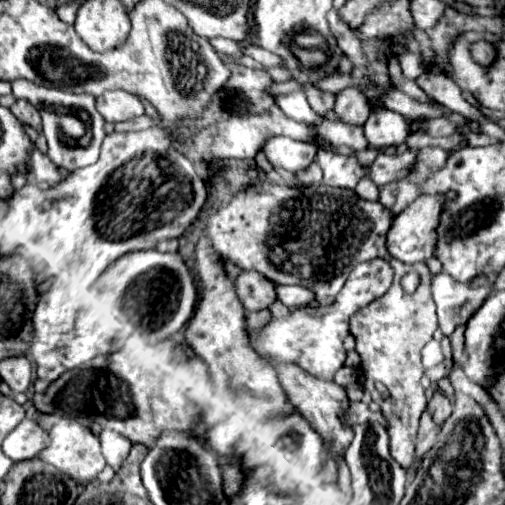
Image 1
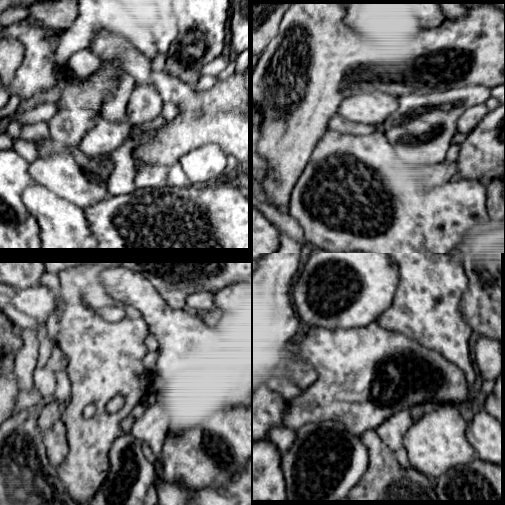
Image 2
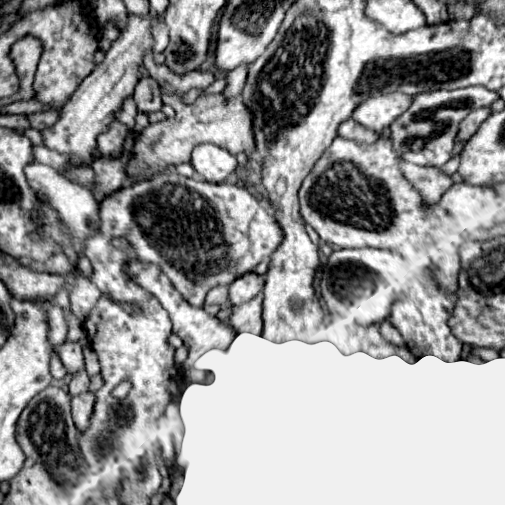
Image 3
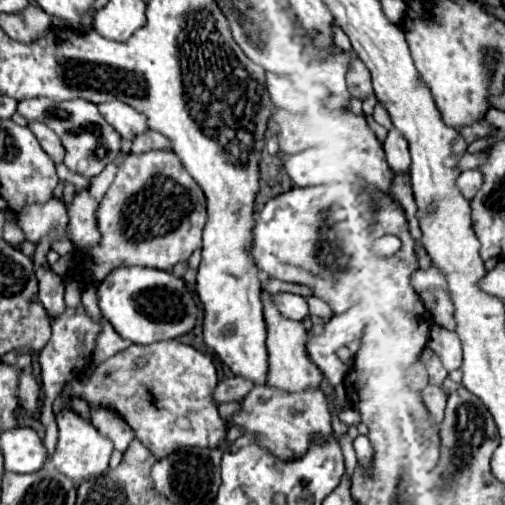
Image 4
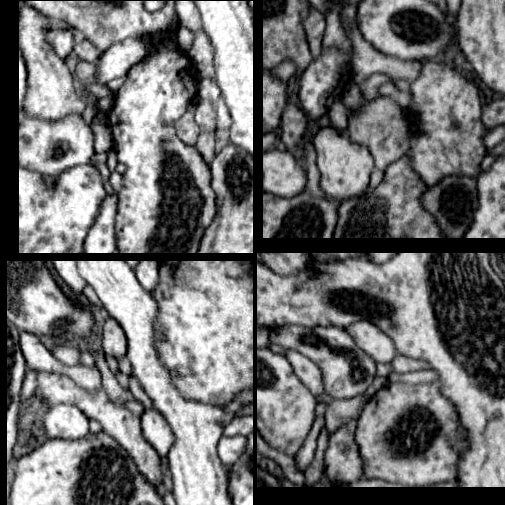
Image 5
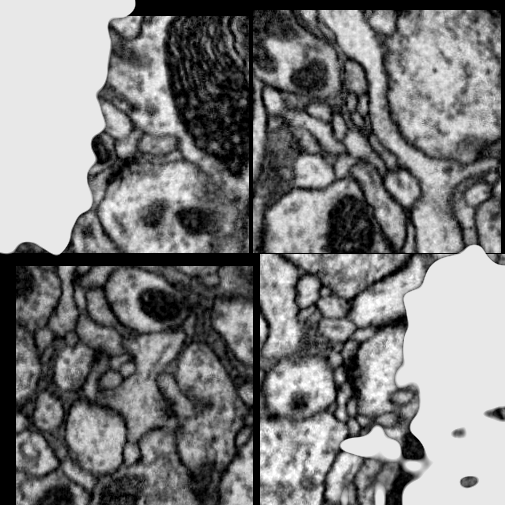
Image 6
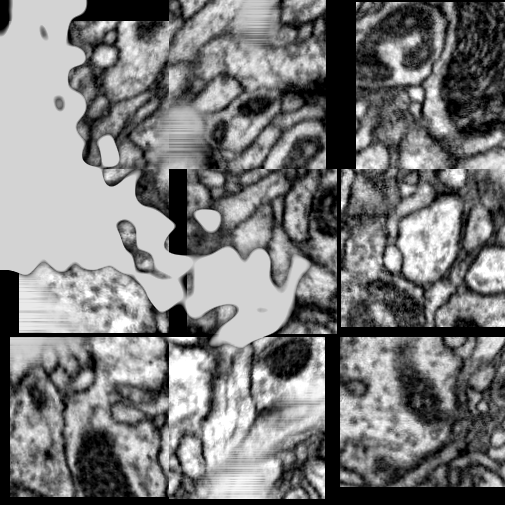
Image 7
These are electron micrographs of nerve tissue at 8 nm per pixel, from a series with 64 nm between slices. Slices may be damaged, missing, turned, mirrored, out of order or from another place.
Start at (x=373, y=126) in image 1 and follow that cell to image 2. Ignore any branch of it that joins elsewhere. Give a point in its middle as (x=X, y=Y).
(x=106, y=135)

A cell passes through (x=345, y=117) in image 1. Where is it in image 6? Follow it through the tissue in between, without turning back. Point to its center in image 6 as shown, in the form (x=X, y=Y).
(x=355, y=79)

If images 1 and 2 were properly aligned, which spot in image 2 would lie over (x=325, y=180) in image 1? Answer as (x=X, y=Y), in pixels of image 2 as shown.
(x=167, y=185)

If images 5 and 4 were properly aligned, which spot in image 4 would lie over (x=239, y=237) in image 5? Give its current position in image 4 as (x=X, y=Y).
(x=470, y=481)

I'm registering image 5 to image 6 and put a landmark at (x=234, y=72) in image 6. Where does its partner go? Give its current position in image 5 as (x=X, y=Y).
(x=494, y=291)

